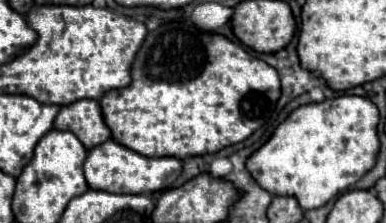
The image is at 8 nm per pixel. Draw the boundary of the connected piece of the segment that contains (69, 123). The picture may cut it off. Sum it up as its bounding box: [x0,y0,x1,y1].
[53,99,111,149]

